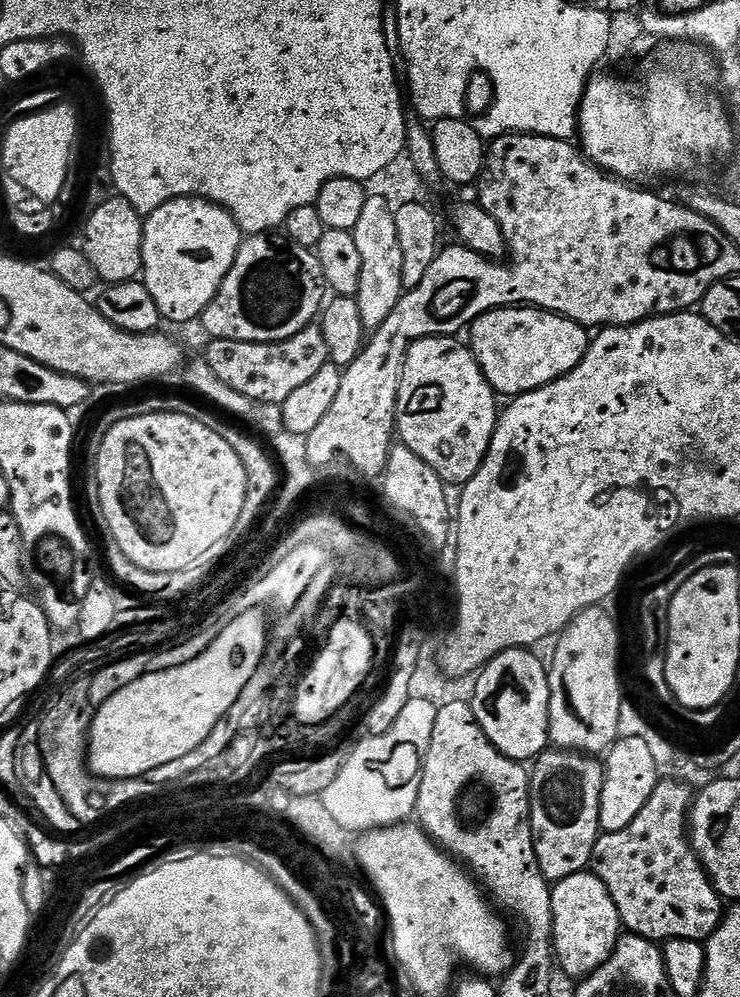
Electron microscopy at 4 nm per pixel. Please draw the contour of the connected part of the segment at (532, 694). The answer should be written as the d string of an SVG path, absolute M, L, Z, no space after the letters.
M511 648L484 665L475 677L476 689L470 695L470 703L474 710L474 718L478 726L490 738L490 742L502 755L511 760L531 762L546 751L548 739L548 719L550 718L550 682L545 661L535 656L535 651L526 648Z

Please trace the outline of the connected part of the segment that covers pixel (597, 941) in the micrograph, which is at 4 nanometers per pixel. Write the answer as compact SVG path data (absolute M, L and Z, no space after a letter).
M585 870L578 874L570 874L570 878L562 878L551 885L552 913L554 914L554 926L552 927L552 950L555 963L568 976L583 978L589 976L594 970L598 970L610 958L610 954L616 949L616 944L622 935L622 925L618 906L614 906L614 898L610 898L610 890L596 877L596 873Z

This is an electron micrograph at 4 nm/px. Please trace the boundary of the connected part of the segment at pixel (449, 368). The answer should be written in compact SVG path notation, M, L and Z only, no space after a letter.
M431 336L415 340L409 346L400 372L400 389L396 403L396 431L399 443L405 444L426 466L433 468L445 485L463 486L478 474L488 453L498 419L498 393L486 382L471 347L456 336Z

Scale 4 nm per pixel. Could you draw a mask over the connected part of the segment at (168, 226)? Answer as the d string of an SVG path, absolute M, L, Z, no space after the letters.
M187 196L186 198L178 198L166 202L166 206L158 206L158 210L154 210L144 220L144 237L142 238L142 283L146 286L146 290L150 290L154 302L158 302L158 310L161 317L165 321L173 320L176 324L188 324L191 320L199 321L204 315L206 306L210 306L212 299L218 294L218 290L222 286L222 282L226 278L226 274L230 270L230 266L234 266L234 258L238 254L242 243L242 233L240 228L234 222L234 218L224 208L218 204L212 204L208 200L201 200L198 196Z

